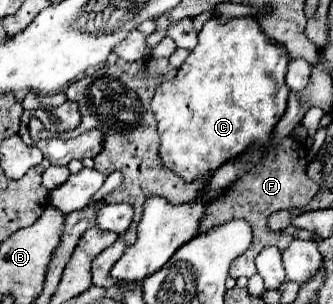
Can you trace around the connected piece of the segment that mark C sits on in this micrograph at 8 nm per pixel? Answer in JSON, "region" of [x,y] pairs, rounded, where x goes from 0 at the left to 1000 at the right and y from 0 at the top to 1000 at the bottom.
{"region":[[[631,59],[607,105],[595,112],[595,145],[589,158],[571,171],[571,184],[559,191],[559,204],[547,211],[547,224],[535,230],[529,257],[523,263],[505,263],[492,276],[474,283],[450,349],[456,349],[456,368],[462,368],[462,388],[468,388],[468,408],[474,408],[474,447],[480,447],[480,526],[486,526],[486,546],[498,559],[517,559],[529,579],[541,579],[553,599],[589,599],[595,586],[619,586],[619,599],[631,599],[631,579],[679,533],[691,526],[709,526],[721,507],[733,507],[751,480],[763,474],[781,474],[781,480],[811,480],[811,461],[817,461],[817,428],[823,414],[835,408],[835,395],[853,382],[859,368],[859,322],[865,322],[865,283],[853,270],[853,250],[859,250],[859,230],[865,230],[865,204],[871,204],[871,184],[859,178],[859,164],[847,151],[829,151],[805,118],[787,112],[769,59],[703,59],[703,66],[685,66],[673,79],[661,79],[655,66]]]}

